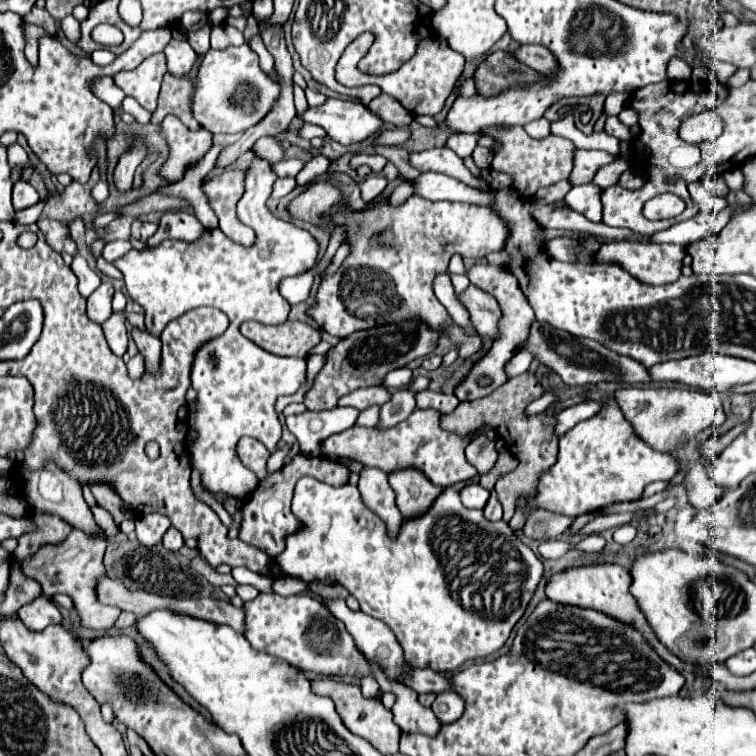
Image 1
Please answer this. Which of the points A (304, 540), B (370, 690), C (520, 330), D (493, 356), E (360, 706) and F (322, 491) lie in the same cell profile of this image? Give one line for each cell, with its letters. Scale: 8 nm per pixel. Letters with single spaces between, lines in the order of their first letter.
A F
B
C D
E

